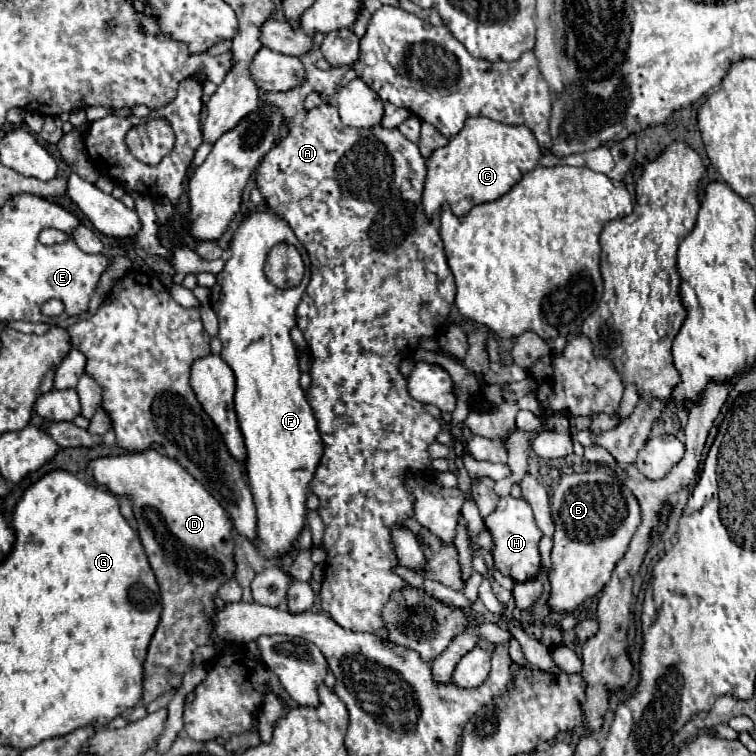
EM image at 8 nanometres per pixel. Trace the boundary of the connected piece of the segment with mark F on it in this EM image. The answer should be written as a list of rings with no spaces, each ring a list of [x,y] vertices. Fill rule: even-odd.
[[[263,204],[257,212],[251,212],[251,214],[243,220],[243,224],[237,228],[237,232],[235,232],[235,236],[233,236],[233,240],[231,240],[231,258],[225,262],[225,268],[217,274],[217,282],[215,282],[215,286],[211,288],[211,306],[213,306],[213,310],[215,310],[217,318],[219,318],[219,340],[221,340],[221,344],[223,344],[221,358],[229,364],[229,368],[231,368],[233,374],[235,374],[235,382],[237,382],[237,390],[235,390],[235,412],[237,412],[239,428],[241,428],[241,432],[243,432],[243,440],[245,440],[245,448],[247,448],[247,458],[245,458],[247,482],[249,482],[249,486],[251,486],[253,500],[255,500],[255,506],[257,506],[257,538],[255,538],[255,546],[257,546],[257,550],[261,552],[261,556],[265,556],[265,558],[279,558],[279,556],[289,554],[289,552],[293,550],[293,544],[297,542],[297,538],[299,538],[299,534],[301,534],[301,530],[303,530],[303,526],[305,526],[305,516],[307,516],[307,506],[305,506],[305,502],[307,502],[307,496],[309,496],[309,482],[311,482],[311,478],[313,478],[313,474],[315,474],[315,468],[317,468],[317,462],[321,460],[321,450],[323,450],[323,446],[321,446],[321,436],[319,436],[319,430],[317,430],[317,420],[315,420],[313,410],[311,410],[311,406],[309,406],[309,402],[307,402],[307,398],[305,398],[303,388],[299,386],[299,376],[301,376],[301,372],[299,372],[299,362],[297,362],[297,350],[295,350],[295,346],[293,346],[293,342],[291,342],[291,336],[289,336],[291,328],[295,326],[295,310],[297,310],[297,304],[299,304],[299,300],[301,300],[301,296],[303,296],[305,284],[299,284],[299,286],[295,286],[295,288],[285,288],[285,290],[281,290],[281,288],[273,286],[273,284],[265,278],[265,272],[263,272],[265,258],[267,258],[269,250],[271,250],[275,244],[279,244],[279,242],[301,246],[299,240],[295,238],[293,230],[289,230],[289,226],[285,224],[285,220],[277,218],[277,216]]]

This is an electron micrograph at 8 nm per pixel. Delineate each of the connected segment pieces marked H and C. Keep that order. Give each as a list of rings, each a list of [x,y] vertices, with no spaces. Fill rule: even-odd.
[[[501,498],[495,512],[485,518],[485,526],[491,530],[493,540],[495,540],[495,550],[493,550],[493,560],[495,566],[505,574],[511,576],[515,582],[527,582],[537,576],[541,568],[541,558],[539,558],[539,540],[541,540],[541,530],[535,524],[533,510],[523,498]]]
[[[483,116],[469,118],[463,130],[443,148],[437,148],[427,160],[427,180],[423,188],[425,216],[433,220],[445,204],[455,216],[467,216],[473,206],[493,202],[507,194],[525,172],[537,166],[539,158],[541,150],[529,128],[505,126]]]

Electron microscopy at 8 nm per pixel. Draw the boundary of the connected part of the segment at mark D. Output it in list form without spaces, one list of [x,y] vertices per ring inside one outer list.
[[[149,448],[149,450],[145,450],[145,452],[137,452],[137,454],[121,454],[121,456],[97,458],[97,460],[93,460],[93,462],[89,462],[89,466],[91,466],[91,470],[93,470],[95,480],[97,480],[99,484],[107,486],[113,494],[117,494],[117,496],[131,494],[131,496],[133,496],[133,514],[135,514],[135,518],[137,518],[137,522],[139,522],[137,530],[139,530],[141,542],[143,542],[143,546],[145,546],[149,564],[151,564],[151,568],[153,568],[153,572],[155,572],[157,582],[159,582],[159,588],[161,588],[163,612],[161,612],[159,626],[157,626],[157,630],[155,630],[155,634],[153,634],[153,638],[151,638],[151,644],[149,644],[149,650],[147,650],[147,658],[145,658],[145,664],[143,664],[143,702],[149,704],[149,702],[153,702],[155,698],[163,696],[165,692],[179,688],[179,686],[181,686],[181,680],[183,680],[183,674],[191,668],[191,664],[193,664],[193,660],[195,660],[195,650],[197,650],[199,646],[205,646],[205,644],[211,642],[211,634],[213,634],[213,624],[211,624],[211,620],[215,618],[215,602],[213,602],[213,600],[215,600],[215,596],[217,596],[217,590],[219,590],[225,582],[229,582],[229,580],[233,578],[233,574],[235,574],[235,560],[233,560],[235,538],[233,538],[233,532],[231,532],[231,530],[233,530],[233,522],[231,522],[231,516],[227,514],[227,510],[203,488],[201,482],[197,482],[177,460],[163,456],[163,454],[159,454],[157,450],[153,450],[153,448]]]

